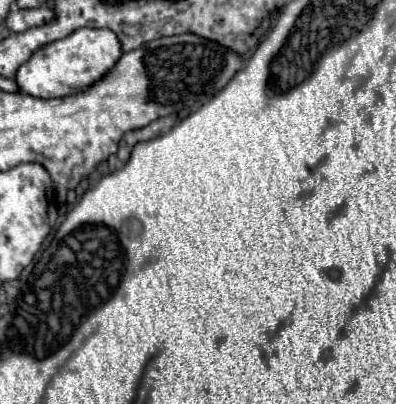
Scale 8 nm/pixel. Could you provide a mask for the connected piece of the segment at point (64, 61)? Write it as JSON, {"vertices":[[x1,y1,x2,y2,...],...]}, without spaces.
{"vertices":[[79,28,71,36,55,40,31,54,31,58,19,66,17,70,17,86,19,92,29,94,33,98,57,98,67,96,71,92,85,90,93,82,97,82,105,72,113,68,113,64,121,56,121,46,117,36,107,28]]}

